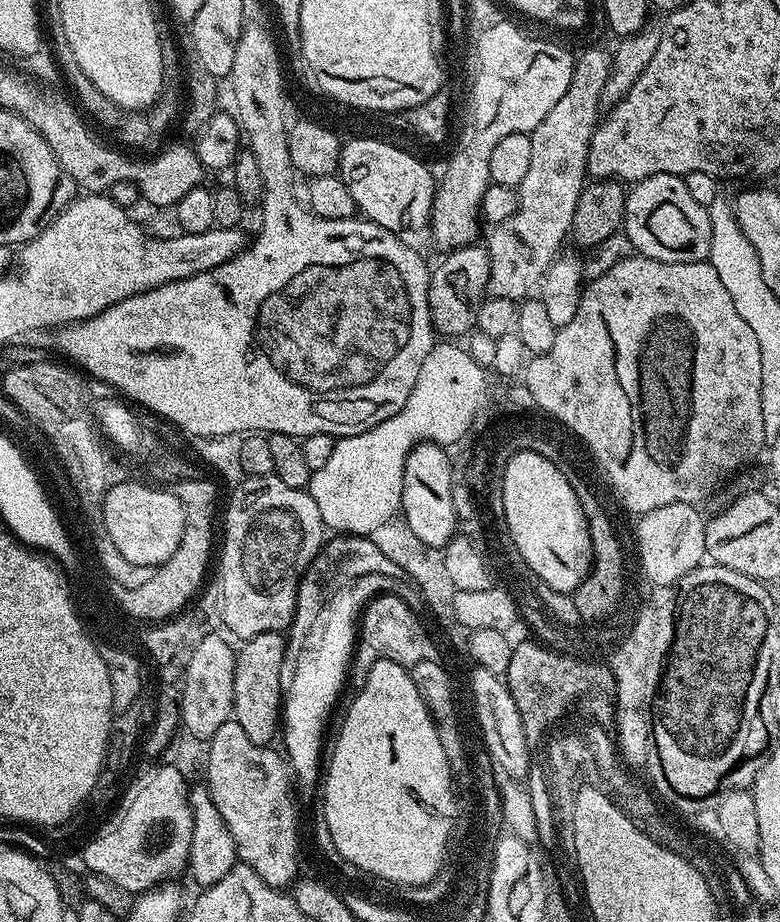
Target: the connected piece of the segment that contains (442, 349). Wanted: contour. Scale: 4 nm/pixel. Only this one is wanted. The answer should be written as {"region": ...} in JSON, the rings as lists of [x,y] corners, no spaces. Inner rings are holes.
{"region":[[[433,343],[430,354],[426,354],[426,362],[422,362],[422,370],[418,370],[418,382],[414,382],[414,390],[410,390],[406,406],[402,406],[402,410],[398,410],[394,418],[386,418],[386,422],[378,422],[370,430],[362,430],[362,434],[339,437],[322,470],[312,473],[306,490],[312,495],[314,502],[318,502],[318,514],[322,514],[325,529],[336,534],[371,537],[374,530],[400,512],[402,478],[409,454],[419,444],[445,446],[458,442],[457,436],[467,428],[469,417],[473,416],[483,400],[489,399],[490,395],[485,391],[484,376],[475,365],[477,357],[456,344],[459,343]]]}

